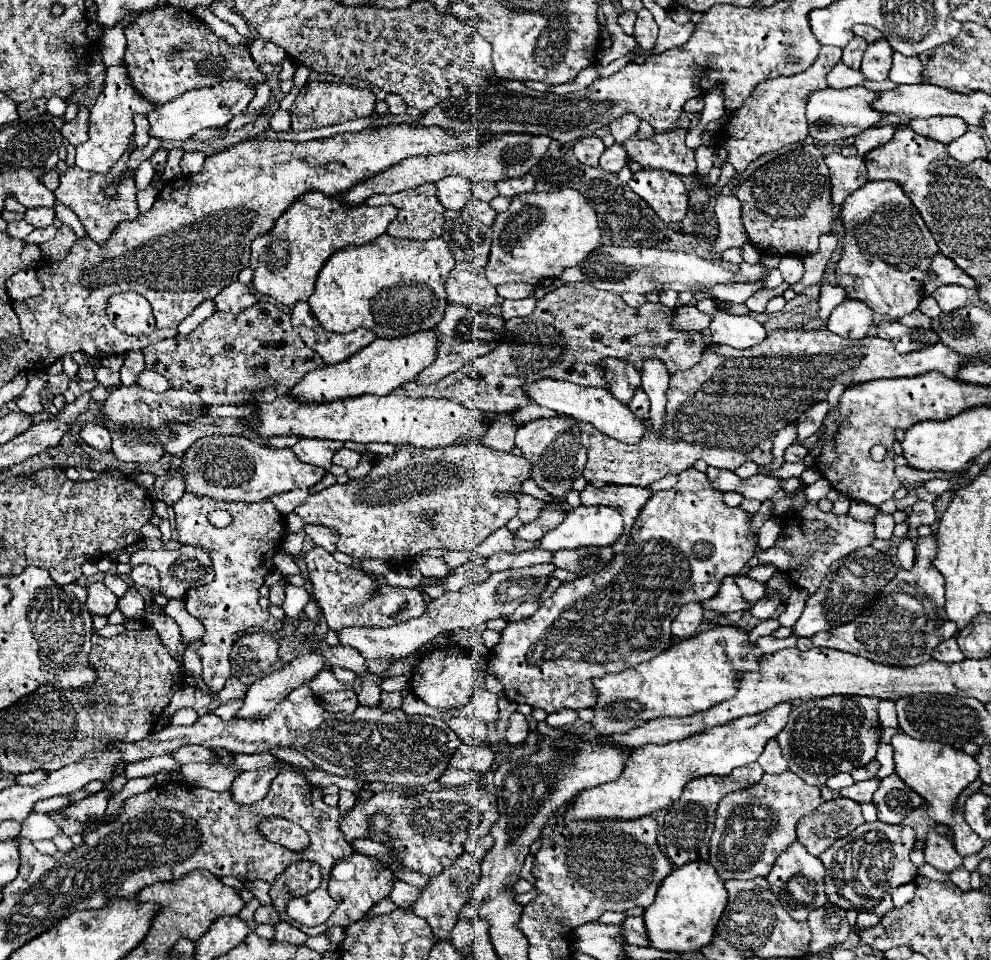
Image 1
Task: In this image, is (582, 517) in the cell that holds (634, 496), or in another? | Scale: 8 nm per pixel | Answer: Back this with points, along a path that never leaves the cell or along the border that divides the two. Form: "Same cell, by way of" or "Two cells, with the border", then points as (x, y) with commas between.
Two cells, with the border (582, 504), (583, 506), (613, 507), (615, 510), (618, 510), (619, 514), (623, 517), (623, 526), (625, 529), (625, 533)

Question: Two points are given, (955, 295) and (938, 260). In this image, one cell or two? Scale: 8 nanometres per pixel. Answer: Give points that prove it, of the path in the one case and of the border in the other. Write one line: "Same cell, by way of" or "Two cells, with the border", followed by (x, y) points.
Two cells, with the border (931, 296), (931, 294), (936, 289), (938, 289), (938, 287), (943, 287), (944, 285), (961, 285), (962, 287), (965, 287), (967, 290)

